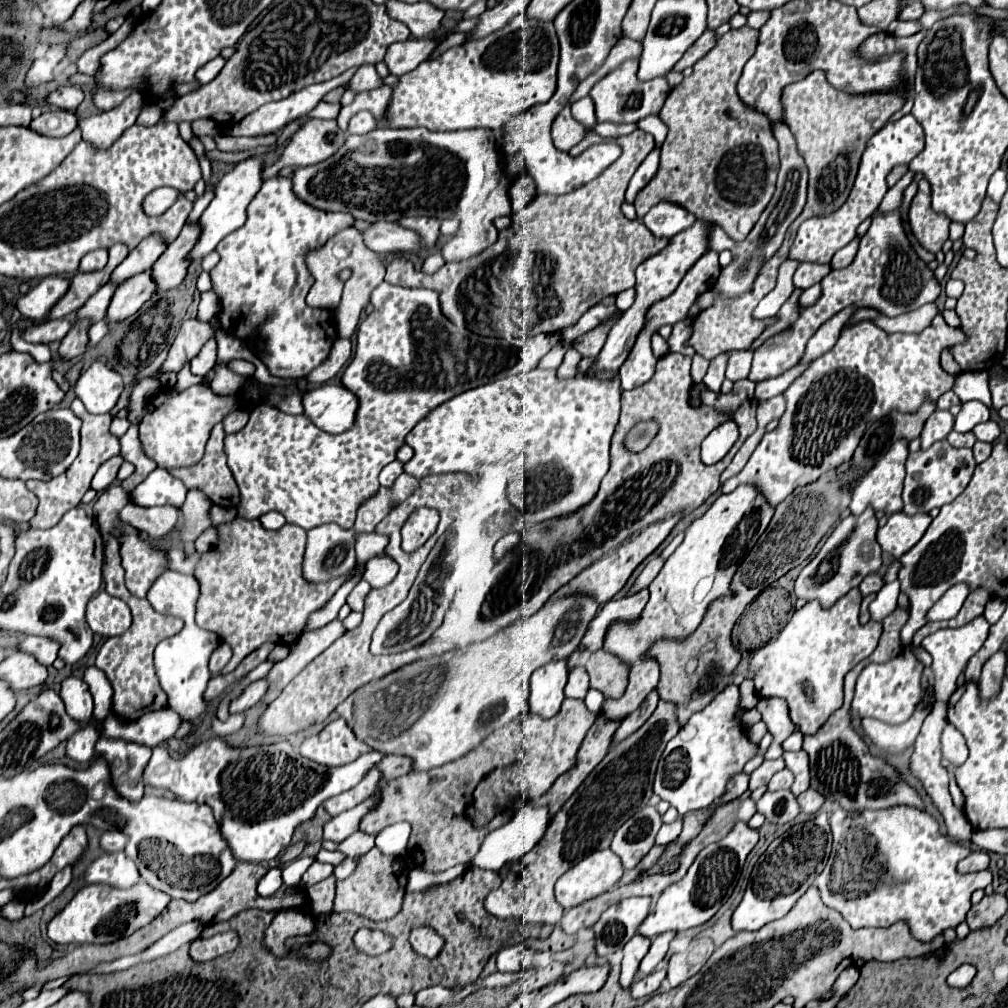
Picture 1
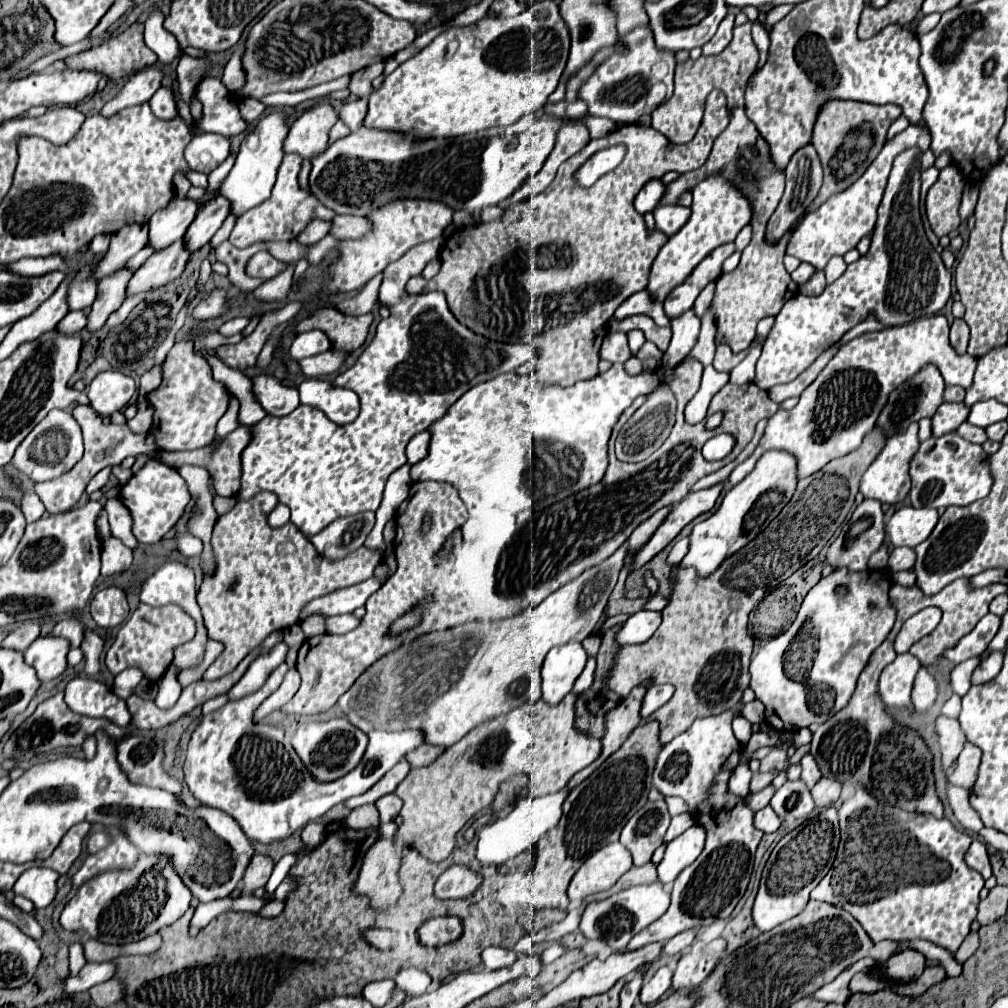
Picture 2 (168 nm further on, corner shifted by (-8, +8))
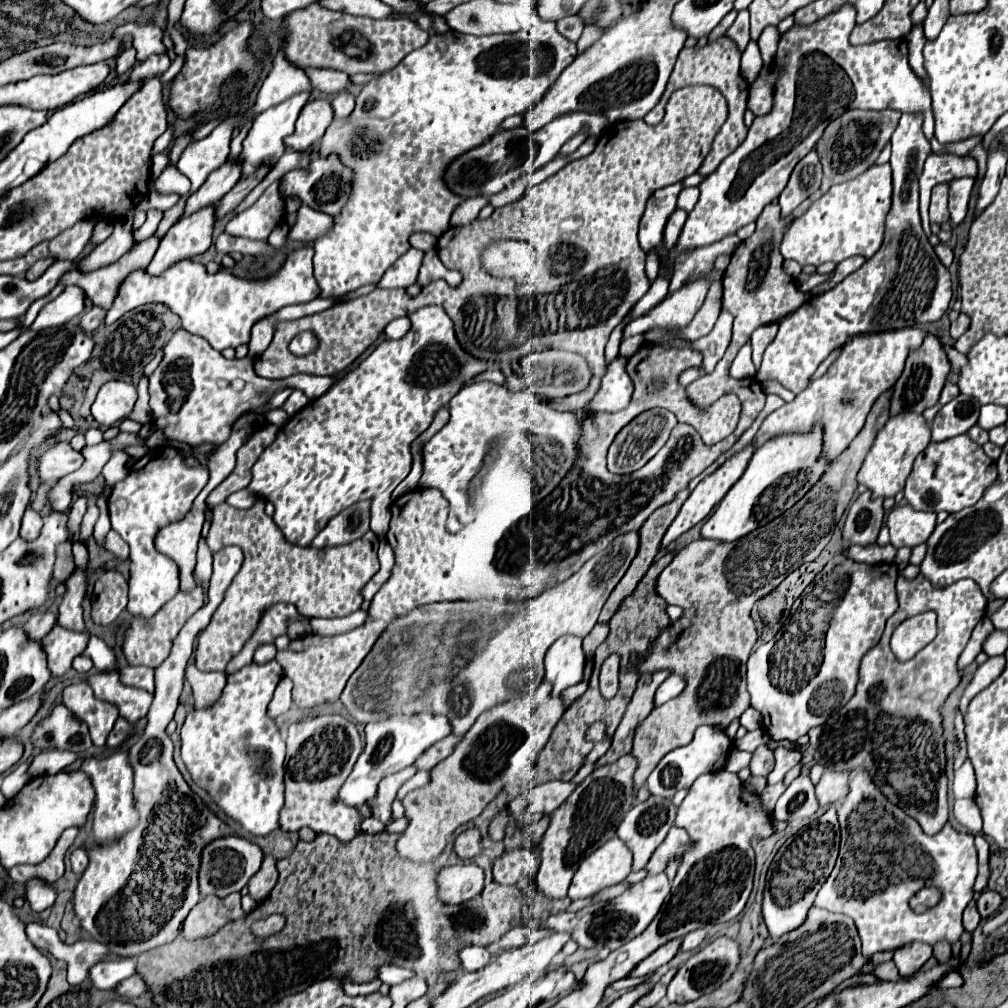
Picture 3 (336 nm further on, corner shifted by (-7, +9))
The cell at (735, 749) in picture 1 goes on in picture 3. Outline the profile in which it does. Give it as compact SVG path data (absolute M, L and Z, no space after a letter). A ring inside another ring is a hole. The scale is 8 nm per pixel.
M720 725L698 727L694 733L694 739L688 745L676 747L662 757L662 761L656 765L656 769L648 777L648 791L656 797L666 797L666 799L674 797L676 791L688 789L696 781L698 775L722 769L728 759L730 747L732 747L732 739L726 735L724 727L720 727Z

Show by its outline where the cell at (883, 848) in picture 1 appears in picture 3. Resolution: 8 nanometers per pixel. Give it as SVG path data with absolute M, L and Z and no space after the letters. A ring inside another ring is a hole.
M858 771L852 777L850 793L838 805L838 819L842 829L840 853L832 873L818 891L814 905L854 919L864 957L878 951L894 951L912 941L928 945L948 941L954 945L964 933L962 911L974 897L974 835L958 833L950 823L936 835L926 835L918 821L892 805L864 771ZM924 887L938 887L942 899L924 913L914 913L908 901Z

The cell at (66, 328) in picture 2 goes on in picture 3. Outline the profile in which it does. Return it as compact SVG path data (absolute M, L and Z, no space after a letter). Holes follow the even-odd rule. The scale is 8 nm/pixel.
M92 307L92 309L88 309L88 311L80 317L80 327L82 327L86 333L92 333L92 331L96 331L96 329L102 325L104 315L106 315L104 309Z

